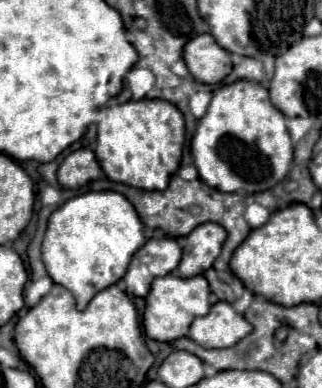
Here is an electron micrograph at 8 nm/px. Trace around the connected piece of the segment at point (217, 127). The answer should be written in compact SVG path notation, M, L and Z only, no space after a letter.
M237 80L213 92L213 100L191 140L191 154L199 178L211 188L257 194L273 188L287 176L293 160L293 144L285 116L271 104L267 88L259 82Z

